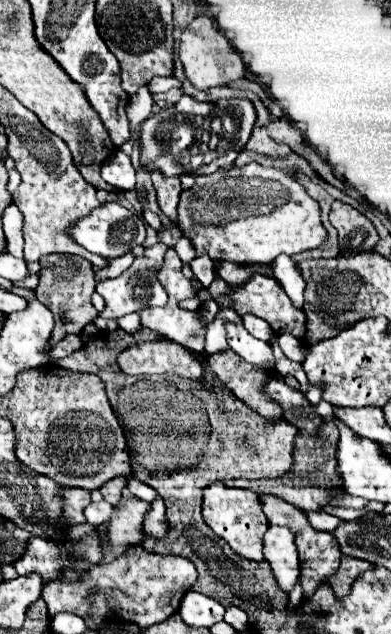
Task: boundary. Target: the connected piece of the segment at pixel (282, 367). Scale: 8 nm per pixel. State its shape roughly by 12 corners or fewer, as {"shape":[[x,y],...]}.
{"shape":[[276,337],[268,343],[275,356],[276,371],[294,376],[306,396],[309,382],[302,365],[285,357]]}

